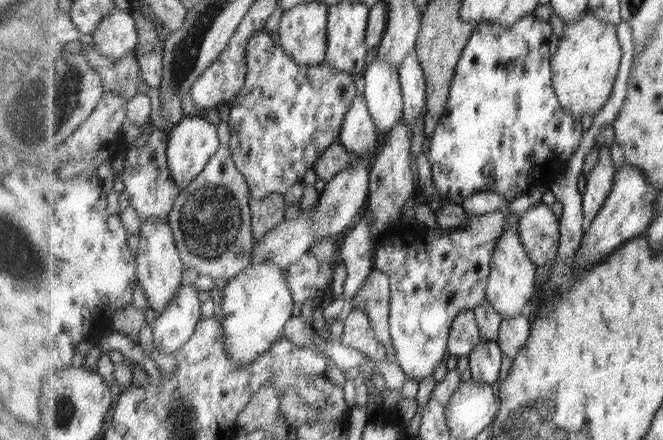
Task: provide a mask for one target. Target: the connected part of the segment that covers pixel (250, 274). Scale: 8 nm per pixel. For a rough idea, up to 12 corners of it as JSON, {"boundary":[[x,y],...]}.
{"boundary":[[273,259],[221,291],[222,337],[238,366],[284,338],[295,299]]}

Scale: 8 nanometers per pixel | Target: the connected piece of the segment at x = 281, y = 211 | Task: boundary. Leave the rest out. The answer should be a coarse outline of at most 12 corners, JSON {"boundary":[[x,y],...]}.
{"boundary":[[250,198],[252,230],[261,241],[285,218],[285,198]]}

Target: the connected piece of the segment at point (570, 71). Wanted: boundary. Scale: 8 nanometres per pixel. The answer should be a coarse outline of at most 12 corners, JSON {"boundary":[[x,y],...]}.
{"boundary":[[590,10],[565,24],[554,89],[575,118],[610,101],[624,50]]}

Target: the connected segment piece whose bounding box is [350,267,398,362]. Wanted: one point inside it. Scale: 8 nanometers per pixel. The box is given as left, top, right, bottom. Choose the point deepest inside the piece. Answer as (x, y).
(374, 298)

